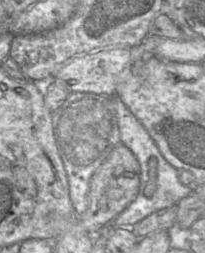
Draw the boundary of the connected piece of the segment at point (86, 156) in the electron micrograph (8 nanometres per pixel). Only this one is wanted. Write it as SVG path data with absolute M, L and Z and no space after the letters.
M89 92L70 93L63 105L52 113L54 138L67 173L70 200L80 215L90 205L90 180L97 168L106 160L112 150L121 143L118 117L112 96Z

